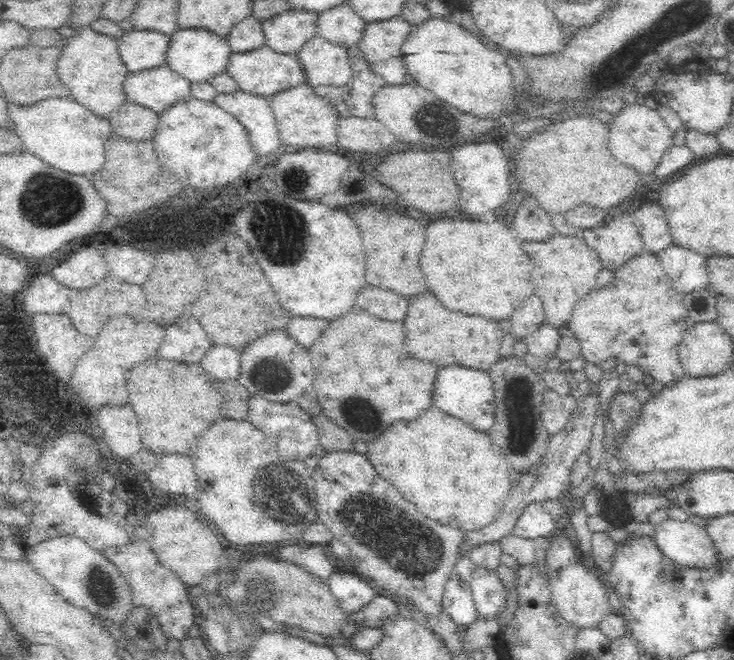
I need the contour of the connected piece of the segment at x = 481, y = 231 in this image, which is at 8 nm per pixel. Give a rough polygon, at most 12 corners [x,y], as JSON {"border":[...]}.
{"border":[[440,220],[420,258],[444,308],[510,318],[532,262],[500,222]]}

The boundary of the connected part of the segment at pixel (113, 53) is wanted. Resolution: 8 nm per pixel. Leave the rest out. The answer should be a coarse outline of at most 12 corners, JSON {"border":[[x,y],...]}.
{"border":[[83,27],[58,76],[102,116],[127,101],[119,39]]}

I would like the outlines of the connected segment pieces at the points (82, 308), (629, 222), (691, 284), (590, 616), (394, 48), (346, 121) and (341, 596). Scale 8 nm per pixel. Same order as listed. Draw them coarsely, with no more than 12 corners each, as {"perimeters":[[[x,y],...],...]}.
{"perimeters":[[[106,276],[78,290],[68,316],[98,336],[116,314],[138,316],[146,304],[138,284]],[[630,216],[582,230],[611,271],[644,249]],[[680,246],[656,256],[678,293],[710,288],[707,257]],[[575,560],[549,576],[551,604],[579,629],[615,612],[596,570]],[[401,15],[368,22],[357,45],[372,64],[403,56],[416,29]],[[342,117],[350,152],[388,153],[399,140],[376,118]],[[333,572],[327,581],[348,614],[378,597],[354,574]]]}

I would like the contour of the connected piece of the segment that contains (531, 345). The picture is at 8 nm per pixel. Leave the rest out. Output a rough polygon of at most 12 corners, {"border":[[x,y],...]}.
{"border":[[550,324],[521,340],[540,366],[554,364],[561,336]]}

